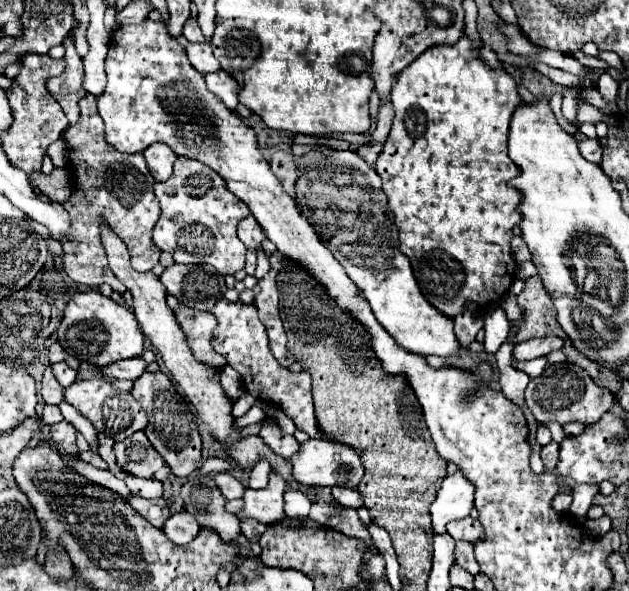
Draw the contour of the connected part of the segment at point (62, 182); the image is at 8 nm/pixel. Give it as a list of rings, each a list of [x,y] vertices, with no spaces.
[[[53,169],[51,175],[33,173],[31,185],[37,187],[43,195],[47,195],[55,203],[65,203],[71,195],[71,179],[67,169]]]

